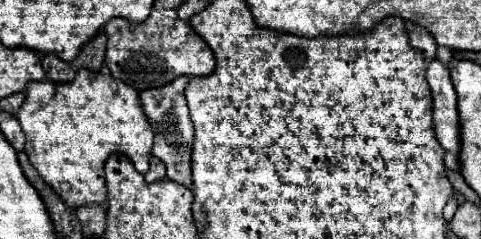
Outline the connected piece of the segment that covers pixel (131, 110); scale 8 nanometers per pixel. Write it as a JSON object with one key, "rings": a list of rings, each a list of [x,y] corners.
{"rings":[[[79,70],[75,80],[67,84],[33,82],[25,92],[25,102],[19,108],[17,118],[25,134],[25,154],[29,156],[29,162],[41,174],[45,184],[49,184],[57,196],[73,210],[89,204],[103,204],[107,200],[103,166],[111,154],[127,156],[141,174],[145,174],[149,168],[153,130],[141,112],[137,92],[121,80],[113,80],[113,76]]]}

